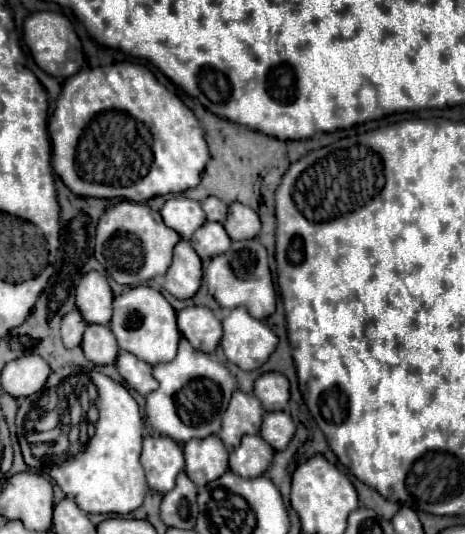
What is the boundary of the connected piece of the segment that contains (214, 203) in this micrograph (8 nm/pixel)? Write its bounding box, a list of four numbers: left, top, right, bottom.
[201,196,227,224]

